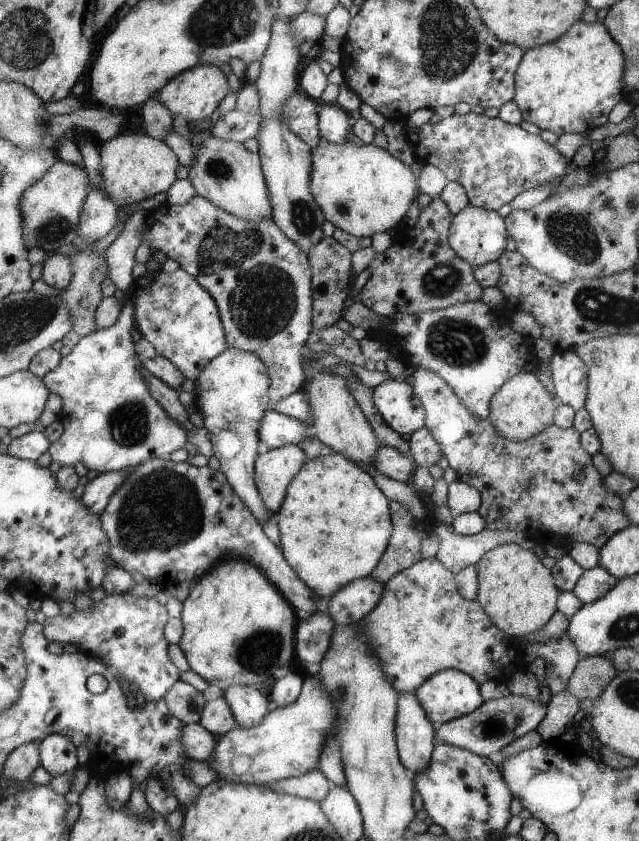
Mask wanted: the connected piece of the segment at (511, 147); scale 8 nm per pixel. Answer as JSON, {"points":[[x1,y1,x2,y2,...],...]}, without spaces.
{"points":[[469,112,466,115,453,114,450,117,444,118,442,121,439,121,436,124,423,123,420,126,415,127,407,127,403,126,406,130,406,138,405,141,409,144,411,150,415,154,417,160,421,162,421,164,425,165,435,165,437,168,440,168,446,175,447,178,451,181,455,181,461,183,461,186,466,188,468,197,470,198,470,204,476,207,481,207,490,211,496,211,501,208,501,206,505,206,505,204,510,204,510,202,519,196,519,194,524,193,529,189,536,189,545,185,549,185,550,183,561,183,567,178,571,178,575,175,575,168,571,159,567,158,565,154,561,154,555,145,549,144,549,142,545,142,543,138,541,138,538,134,533,134,528,130,525,130,521,125,514,125,508,122,505,122,501,117,497,116,494,118,489,118,489,116,481,114,476,114,475,112]]}

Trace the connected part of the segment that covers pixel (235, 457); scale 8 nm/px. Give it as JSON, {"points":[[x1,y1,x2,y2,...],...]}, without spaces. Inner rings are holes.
{"points":[[228,346,221,354,218,354,211,362,206,364,194,383,197,387,197,390,193,392,195,394,195,405,197,411,203,417,206,429,210,432,213,452,215,452,217,458,220,458,222,464,220,470,228,475,233,488,241,495,245,504,258,519,273,518,273,514,264,503,264,498,261,496,256,483,256,462,262,451,260,442,261,421,264,414,269,410,272,385,272,375,269,374,269,367,256,352]]}

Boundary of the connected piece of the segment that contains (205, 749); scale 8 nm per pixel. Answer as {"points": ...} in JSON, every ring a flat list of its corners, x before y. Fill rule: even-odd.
{"points":[[200,723,186,724,182,741,190,758,205,764,213,758,218,743,217,737]]}

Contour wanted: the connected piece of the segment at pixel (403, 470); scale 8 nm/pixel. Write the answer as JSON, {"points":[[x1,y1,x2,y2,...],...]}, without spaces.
{"points":[[381,447,372,460,370,470,373,473,383,473,399,482,405,482,411,480,418,467,411,454,403,454,393,447]]}

